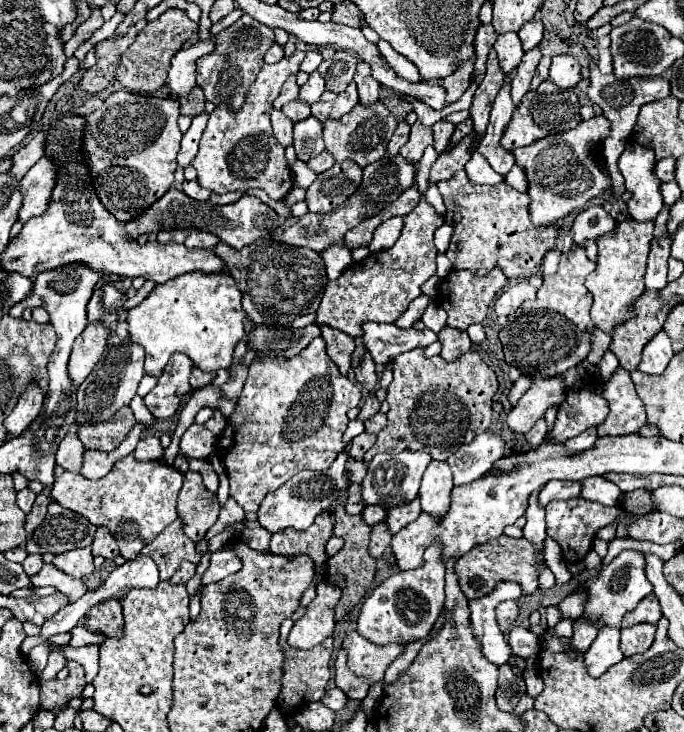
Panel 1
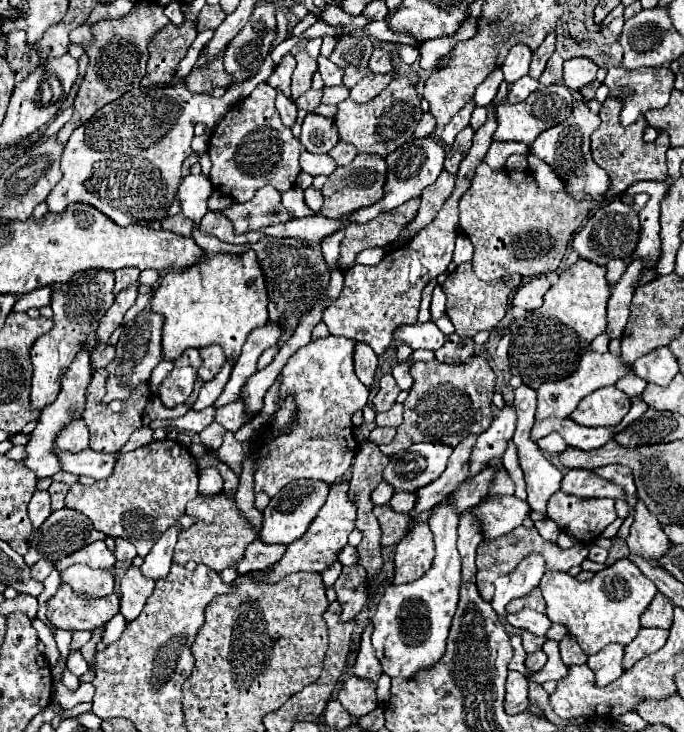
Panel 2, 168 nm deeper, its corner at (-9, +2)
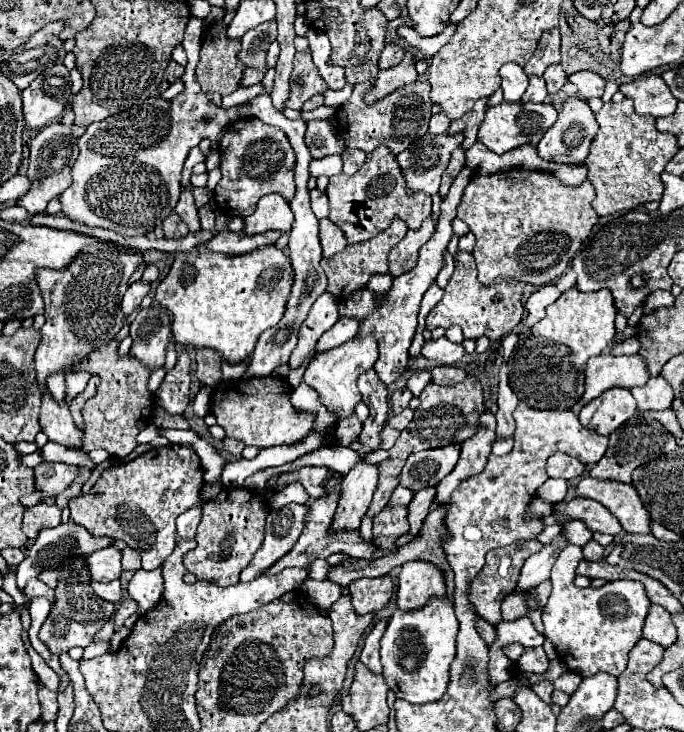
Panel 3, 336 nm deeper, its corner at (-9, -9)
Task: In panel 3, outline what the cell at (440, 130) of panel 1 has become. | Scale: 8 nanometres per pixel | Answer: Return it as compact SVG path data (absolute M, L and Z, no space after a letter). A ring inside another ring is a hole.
M481 99L475 103L475 107L465 113L461 119L455 119L449 127L449 135L455 135L455 133L463 133L465 135L465 141L461 143L461 147L467 151L475 141L477 141L477 129L485 117L485 111L487 111L487 99Z

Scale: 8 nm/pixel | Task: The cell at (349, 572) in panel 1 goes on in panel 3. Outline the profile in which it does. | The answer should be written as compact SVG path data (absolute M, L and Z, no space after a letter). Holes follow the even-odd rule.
M387 459L387 461L379 463L379 485L377 485L373 503L367 511L369 517L375 517L385 507L385 503L389 503L393 489L399 485L399 475L401 475L403 465L405 465L405 461L401 461L401 459Z

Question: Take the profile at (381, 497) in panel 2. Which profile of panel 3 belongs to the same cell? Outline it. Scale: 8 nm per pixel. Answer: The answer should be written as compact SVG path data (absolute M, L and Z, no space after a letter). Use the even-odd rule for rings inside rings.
M397 487L395 491L393 491L393 495L391 495L391 499L389 499L389 503L393 503L393 505L409 505L411 503L411 499L413 499L413 491L409 491L407 487Z

